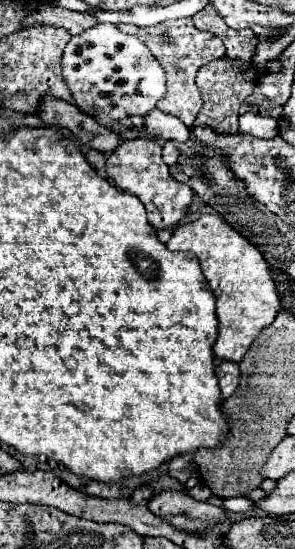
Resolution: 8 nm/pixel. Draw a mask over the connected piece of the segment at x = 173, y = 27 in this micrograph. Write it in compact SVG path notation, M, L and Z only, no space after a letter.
M183 17L183 19L171 19L171 21L163 21L159 25L153 27L137 27L137 25L117 25L119 31L129 33L133 37L137 37L141 43L147 45L147 49L151 51L151 55L161 63L161 67L165 69L167 75L167 93L165 97L159 101L157 109L171 113L175 117L179 117L187 127L193 125L197 113L203 107L199 89L195 85L195 73L199 67L215 61L215 59L223 59L225 57L225 47L223 43L207 33L207 31L199 31L193 27L193 19L191 17Z

